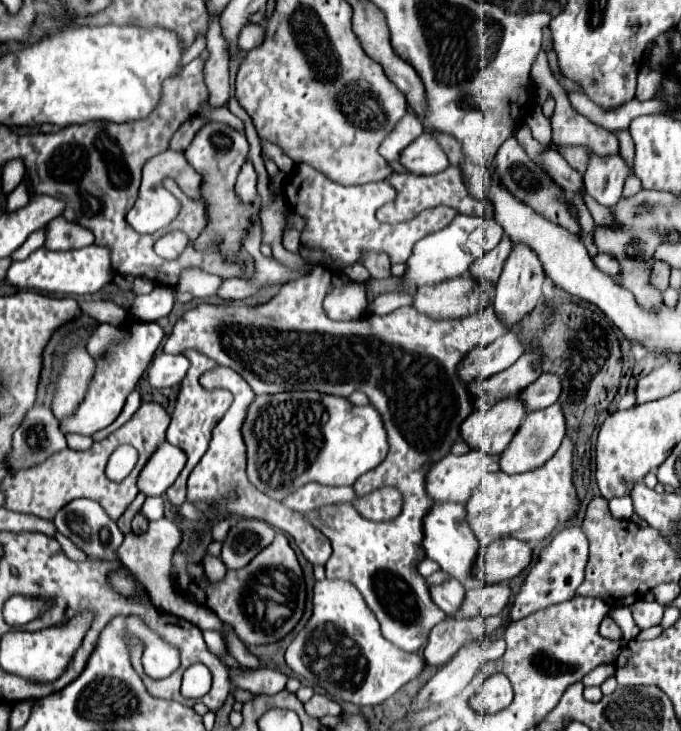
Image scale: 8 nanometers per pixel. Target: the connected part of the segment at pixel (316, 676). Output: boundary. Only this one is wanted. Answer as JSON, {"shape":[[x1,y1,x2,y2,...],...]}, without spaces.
{"shape":[[342,579,316,581,312,605,314,605,312,617,308,619,304,629,298,631,298,635,292,639,292,643,286,649,286,665,308,683,320,685,328,695,340,701,354,703,358,707,378,705,424,671,426,663,418,653,406,653,382,637,376,617,372,615,370,607,364,603,360,591,352,587,352,583]]}

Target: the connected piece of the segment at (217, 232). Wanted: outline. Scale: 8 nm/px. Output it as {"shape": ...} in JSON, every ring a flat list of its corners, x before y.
{"shape":[[206,123,194,135,192,143,184,151,188,163,192,163,192,167,196,167,202,175,202,181,204,181,202,195,208,205,208,219,210,219,206,231,196,241,196,247,208,249,212,243,220,243,222,255,226,259,234,259,238,255,240,245,246,237,246,229,250,225,250,215,258,215,258,211,252,205,240,203,234,193,236,175,248,159,248,149,250,149,250,145,248,145,246,135,242,131,236,131,226,123]]}

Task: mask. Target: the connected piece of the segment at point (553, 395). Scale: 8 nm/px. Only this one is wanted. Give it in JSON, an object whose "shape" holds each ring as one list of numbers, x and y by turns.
{"shape":[[540,375,524,391,520,391,518,401,526,407,526,411,540,411,556,403,558,395,560,395,560,381,556,379,556,375]]}

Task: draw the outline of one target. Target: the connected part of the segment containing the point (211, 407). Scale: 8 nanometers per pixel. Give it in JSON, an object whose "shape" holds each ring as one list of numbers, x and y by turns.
{"shape":[[186,351,184,353,190,361,190,369,186,373,186,377,182,379,182,385,180,385,180,393,178,393,178,399,176,399,176,407,174,407,174,413,172,413,172,423,170,427,166,429,166,441,180,447,188,461,186,461,186,467,182,469,180,477,174,481,174,485,166,491,166,497,168,501,174,505,174,507,180,507,186,499,186,479,190,475,190,471,196,467,196,463,200,461,200,457,206,453,208,449,208,443,210,443,210,437,212,437,212,429,218,425,218,421,224,417,224,413,230,409,234,397,230,391,224,391,224,389,216,389,216,391,204,391,198,383,200,375,212,367,216,367,216,363,212,363,212,359,204,357,204,355,198,355,198,351]]}

